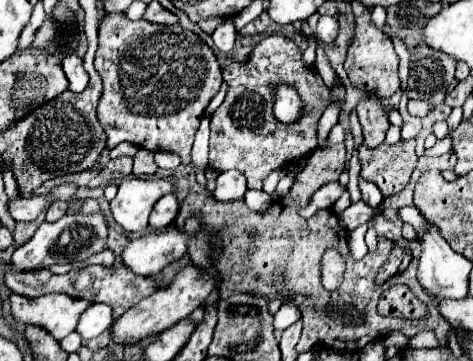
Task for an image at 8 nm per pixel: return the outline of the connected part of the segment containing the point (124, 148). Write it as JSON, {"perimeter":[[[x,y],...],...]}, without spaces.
{"perimeter":[[[120,143],[120,145],[116,145],[112,151],[110,151],[110,157],[112,159],[116,159],[116,157],[120,157],[120,155],[130,155],[130,157],[134,157],[134,153],[138,151],[138,147],[136,145],[132,145],[132,143]]]}

